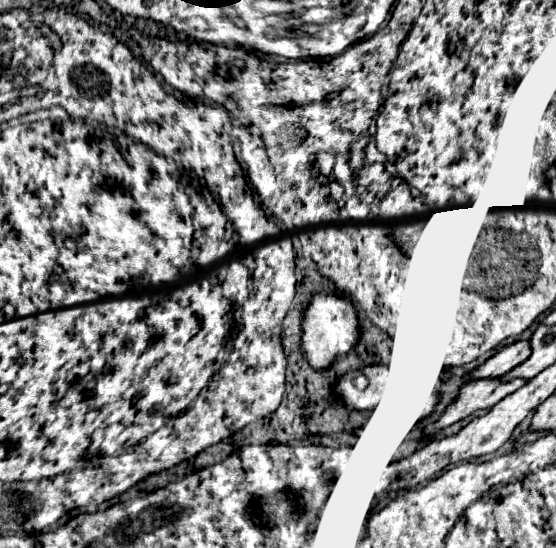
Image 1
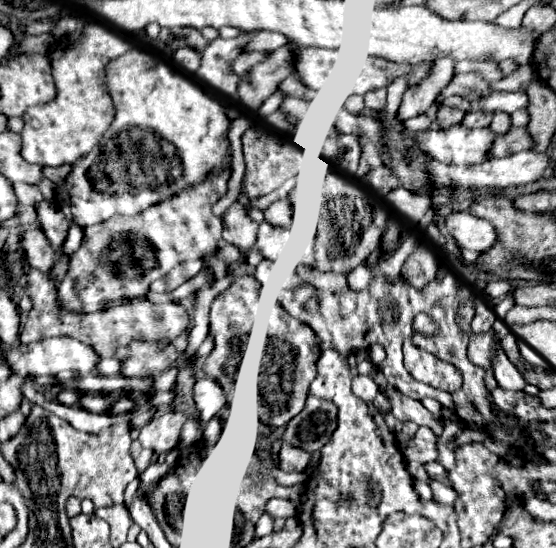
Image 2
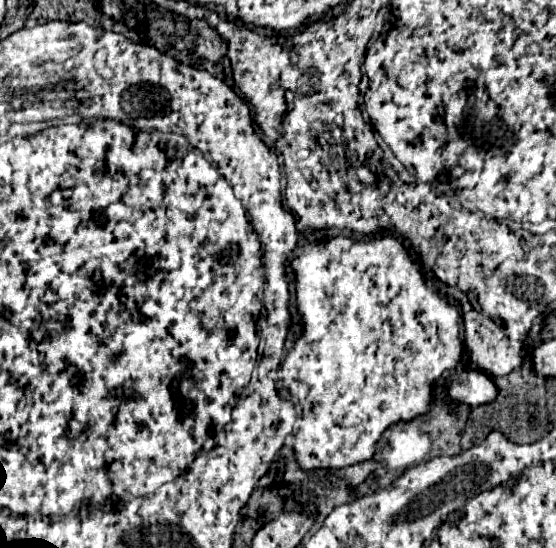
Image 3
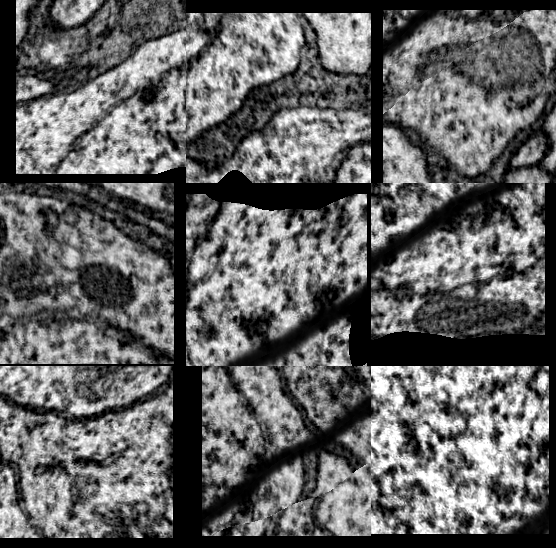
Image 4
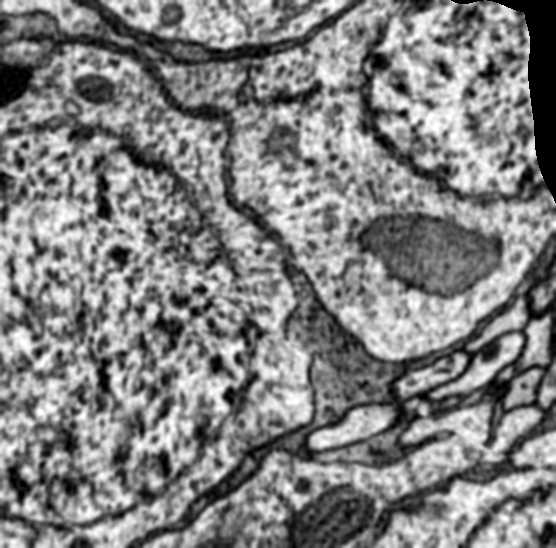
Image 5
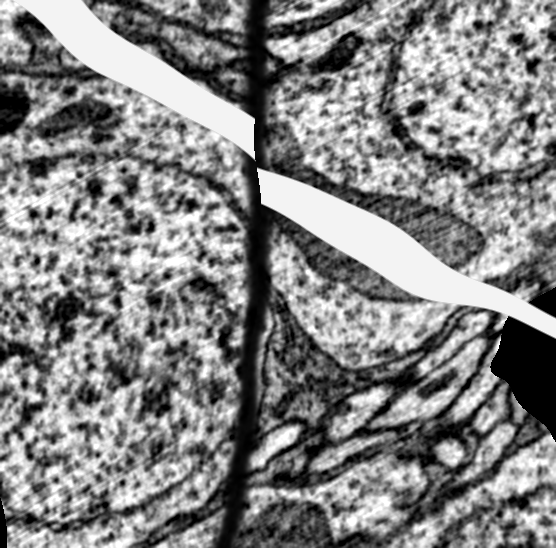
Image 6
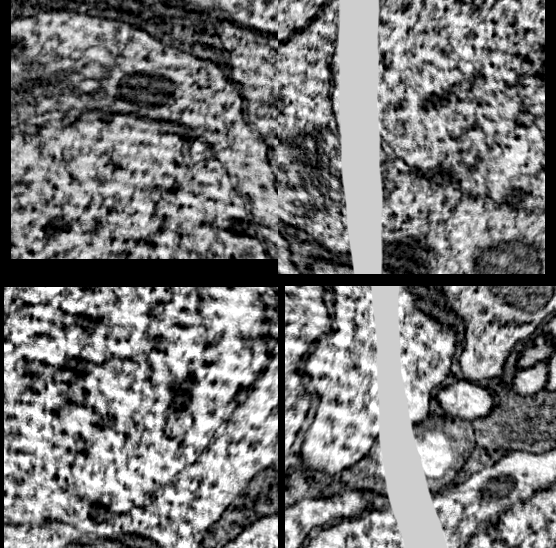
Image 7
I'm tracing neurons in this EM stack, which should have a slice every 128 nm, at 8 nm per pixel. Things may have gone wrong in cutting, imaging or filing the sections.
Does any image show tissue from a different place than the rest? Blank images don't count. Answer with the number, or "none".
2

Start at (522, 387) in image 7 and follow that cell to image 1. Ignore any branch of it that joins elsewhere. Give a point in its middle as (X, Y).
(477, 395)

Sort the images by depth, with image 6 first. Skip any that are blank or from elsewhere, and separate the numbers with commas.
6, 5, 1, 4, 7, 3

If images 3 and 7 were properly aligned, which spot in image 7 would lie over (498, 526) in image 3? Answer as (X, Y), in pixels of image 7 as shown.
(523, 541)

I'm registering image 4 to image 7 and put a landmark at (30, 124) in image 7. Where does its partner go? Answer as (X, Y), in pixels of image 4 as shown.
(4, 322)

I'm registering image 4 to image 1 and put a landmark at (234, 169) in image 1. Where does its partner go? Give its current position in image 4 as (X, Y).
(19, 524)

